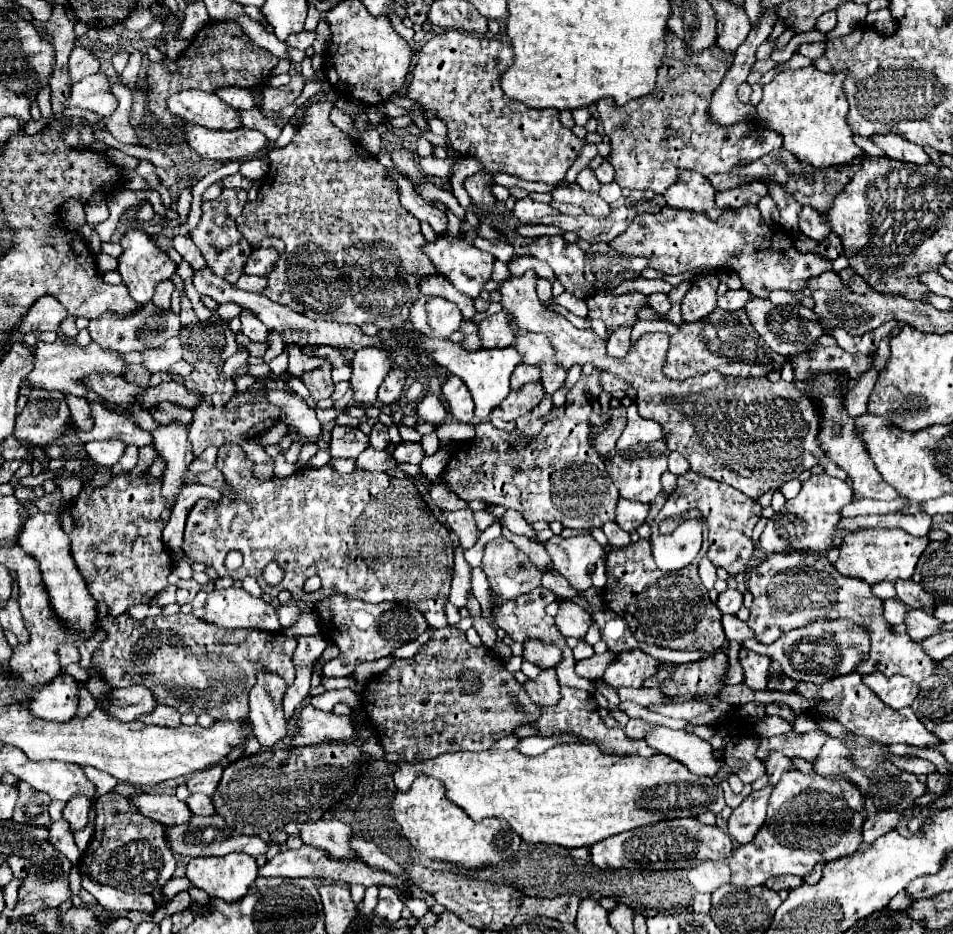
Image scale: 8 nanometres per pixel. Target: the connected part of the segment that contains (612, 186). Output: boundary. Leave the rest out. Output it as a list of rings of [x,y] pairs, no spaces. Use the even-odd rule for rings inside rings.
[[[610,182],[610,184],[604,184],[598,194],[600,194],[608,204],[616,204],[616,202],[620,202],[620,190],[622,190],[622,188],[620,188],[616,182]]]

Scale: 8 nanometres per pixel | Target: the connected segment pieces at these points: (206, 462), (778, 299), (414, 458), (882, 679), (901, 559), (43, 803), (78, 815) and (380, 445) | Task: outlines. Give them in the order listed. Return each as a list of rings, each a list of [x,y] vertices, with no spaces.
[[[210,446],[210,448],[206,448],[196,460],[194,460],[194,464],[190,464],[190,470],[192,472],[204,472],[204,470],[212,470],[214,468],[214,464],[216,464],[216,448],[214,446]]]
[[[775,290],[769,294],[768,298],[773,304],[776,304],[776,306],[779,306],[779,305],[800,306],[802,305],[801,301],[796,299],[794,296],[792,296],[789,291]]]
[[[400,442],[392,454],[396,462],[408,462],[408,464],[420,464],[424,456],[426,454],[418,442]]]
[[[872,672],[862,678],[886,706],[896,710],[910,706],[920,692],[920,686],[908,676],[884,676],[882,672]]]
[[[862,528],[848,532],[840,546],[840,558],[836,560],[834,568],[850,578],[860,578],[868,584],[876,582],[896,582],[908,580],[914,574],[916,562],[920,554],[928,546],[928,536],[916,538],[904,530],[882,530],[882,528]]]
[[[18,782],[18,802],[12,820],[22,826],[50,826],[52,820],[48,816],[48,804],[48,794],[30,788],[26,782]]]
[[[72,796],[64,810],[62,810],[62,816],[64,820],[70,824],[70,830],[76,832],[76,830],[82,830],[86,824],[88,824],[88,814],[90,814],[90,806],[92,802],[86,798],[86,796]]]
[[[374,424],[372,432],[370,432],[370,446],[376,450],[386,450],[388,446],[388,428],[384,424]]]

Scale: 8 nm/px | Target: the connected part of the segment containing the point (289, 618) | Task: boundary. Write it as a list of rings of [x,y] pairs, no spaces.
[[[286,604],[286,606],[280,606],[278,608],[278,620],[280,620],[280,624],[286,628],[286,626],[290,626],[290,624],[294,624],[296,620],[298,620],[298,616],[300,614],[304,614],[304,612],[314,612],[314,608],[300,608],[300,606],[290,606],[290,604]]]

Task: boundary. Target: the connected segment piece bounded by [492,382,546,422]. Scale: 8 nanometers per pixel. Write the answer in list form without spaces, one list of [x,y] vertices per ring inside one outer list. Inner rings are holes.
[[[540,382],[536,384],[528,384],[524,388],[520,388],[518,392],[510,392],[510,396],[502,402],[502,406],[498,406],[492,416],[504,420],[504,422],[514,422],[516,418],[524,416],[526,412],[534,410],[540,400],[546,396],[544,388]]]

